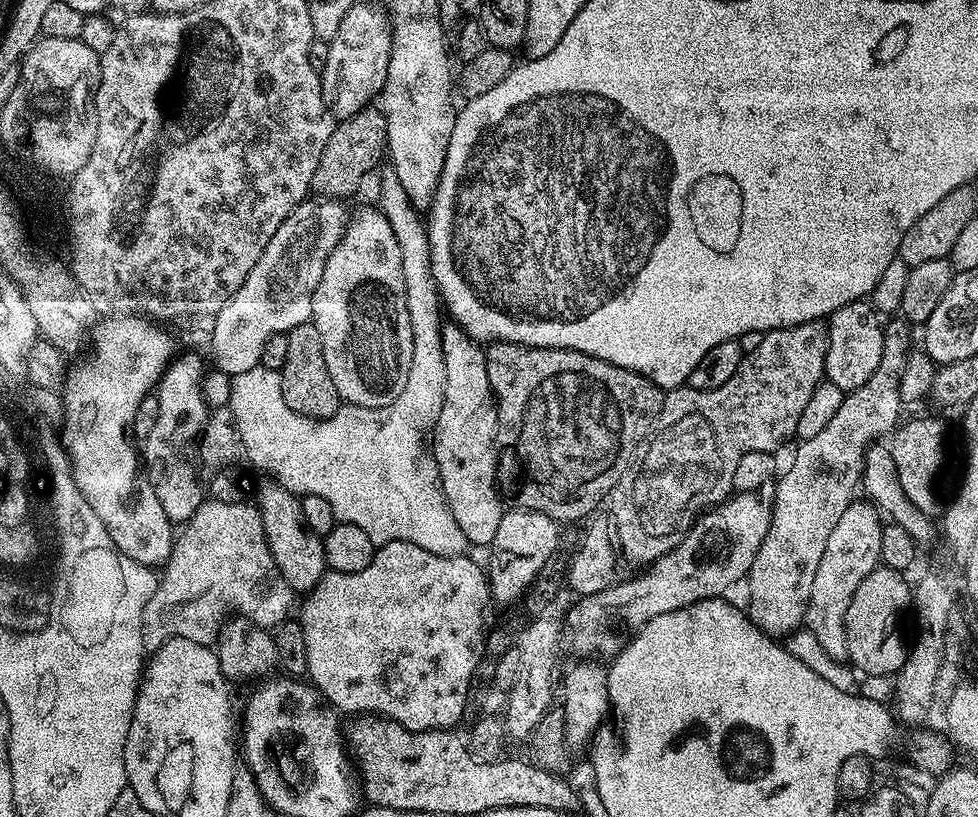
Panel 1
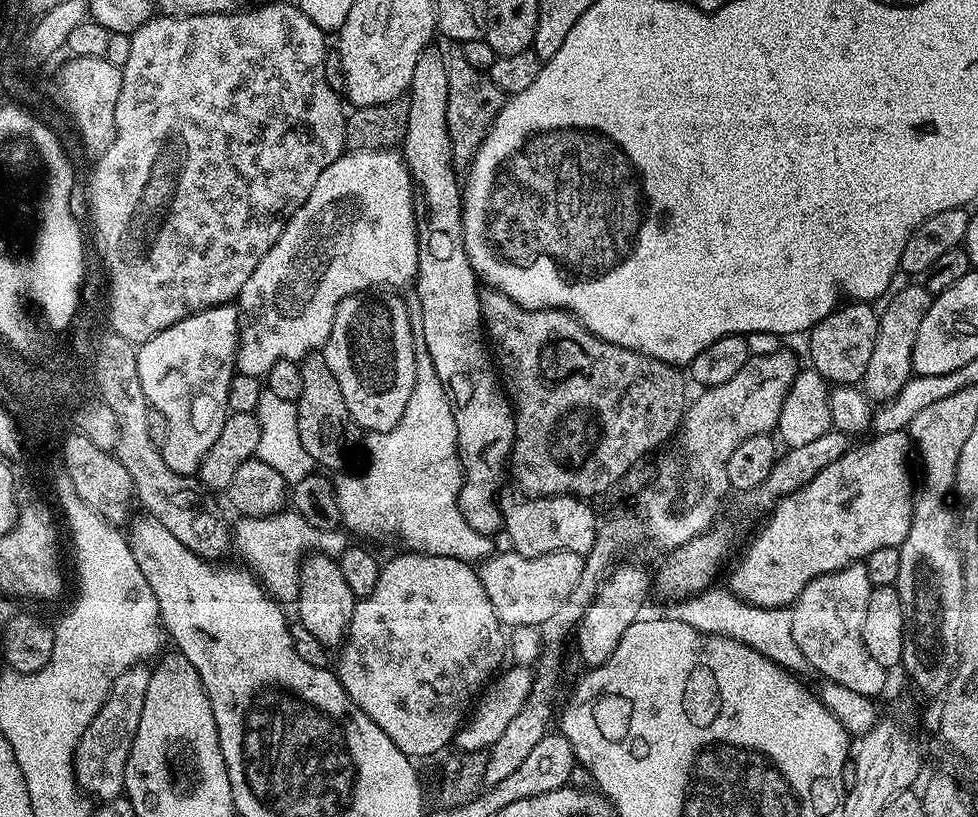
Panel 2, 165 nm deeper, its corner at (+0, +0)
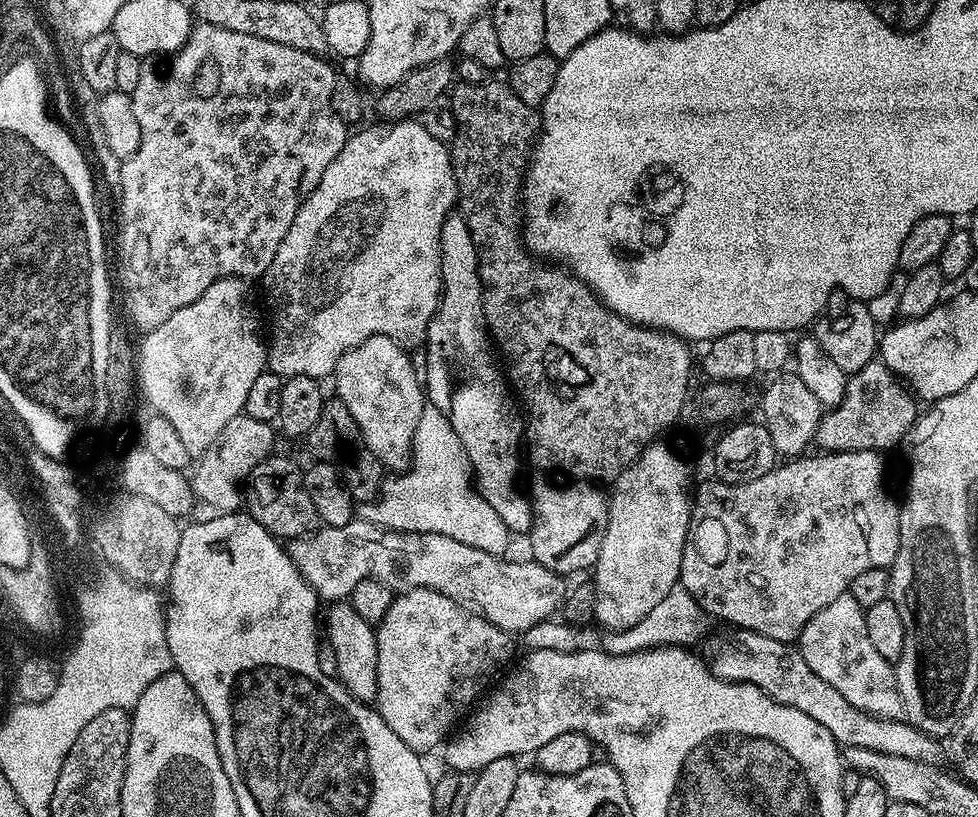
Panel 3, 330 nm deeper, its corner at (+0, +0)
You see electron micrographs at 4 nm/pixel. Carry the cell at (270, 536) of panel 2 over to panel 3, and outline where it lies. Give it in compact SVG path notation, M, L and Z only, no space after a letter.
M359 518L346 526L320 526L307 536L297 536L291 541L290 555L321 601L347 601L354 586L363 580L382 582L382 586L396 594L412 588L429 588L471 606L509 634L523 634L530 626L553 619L566 597L561 573L531 558L508 560L486 554L486 550L474 550L466 542L454 542L446 534L394 532Z

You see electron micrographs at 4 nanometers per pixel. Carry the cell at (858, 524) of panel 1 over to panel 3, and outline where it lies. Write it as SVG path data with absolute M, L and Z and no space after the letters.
M847 594L834 598L830 606L822 606L822 610L818 610L818 614L814 614L814 618L810 618L800 631L800 653L802 658L806 658L806 666L810 666L822 682L830 682L830 686L850 702L850 706L883 720L904 720L893 661L882 658L870 643L864 610Z

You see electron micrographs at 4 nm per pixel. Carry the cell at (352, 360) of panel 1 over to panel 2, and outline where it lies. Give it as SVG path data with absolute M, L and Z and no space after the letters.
M361 294L346 298L338 306L334 314L334 322L330 326L330 338L323 346L322 353L326 365L330 372L338 380L338 386L342 390L342 398L346 398L346 410L350 410L350 418L365 433L389 432L398 426L402 414L406 414L406 402L410 402L410 390L414 390L414 378L416 377L416 347L414 346L414 336L410 330L410 318L408 317L408 305L403 299L400 300L396 294Z

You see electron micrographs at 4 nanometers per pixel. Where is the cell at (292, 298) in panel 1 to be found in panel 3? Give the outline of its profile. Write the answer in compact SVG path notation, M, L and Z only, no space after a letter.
M409 118L380 126L384 128L361 127L356 130L361 132L353 131L342 146L338 158L334 158L334 162L326 166L326 174L322 174L318 186L300 203L298 214L294 214L294 222L290 222L290 230L286 230L286 238L282 238L282 246L278 246L278 254L274 254L274 262L270 262L262 277L264 300L268 303L268 316L272 319L272 337L269 335L266 340L267 371L285 378L309 376L320 380L335 373L342 354L354 350L354 346L366 342L366 338L371 336L390 336L408 350L416 347L419 349L425 343L432 315L440 305L440 291L444 288L440 265L442 222L457 207L458 197L449 145L445 141L443 144L438 137L431 136L418 121L419 119Z

